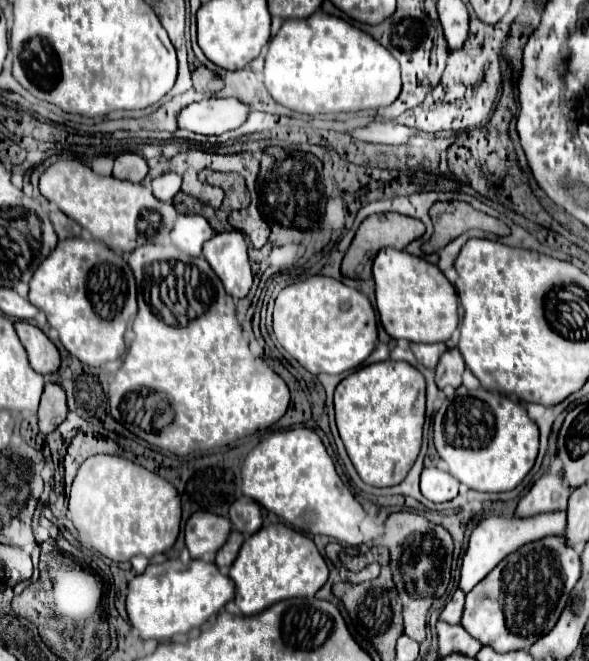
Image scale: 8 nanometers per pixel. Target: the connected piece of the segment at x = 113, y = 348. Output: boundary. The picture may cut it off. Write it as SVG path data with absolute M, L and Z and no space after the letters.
M67 238L59 242L55 252L51 252L51 256L47 256L47 260L43 260L43 264L35 270L35 276L31 278L29 300L47 314L47 322L59 332L61 344L83 364L101 366L123 356L127 322L137 312L137 288L127 262L107 246L93 240L87 242L83 238Z

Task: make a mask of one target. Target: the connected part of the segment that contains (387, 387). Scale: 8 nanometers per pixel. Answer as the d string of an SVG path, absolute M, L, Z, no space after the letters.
M385 360L359 368L335 390L335 420L347 454L369 486L395 486L415 464L425 424L425 378L407 362Z

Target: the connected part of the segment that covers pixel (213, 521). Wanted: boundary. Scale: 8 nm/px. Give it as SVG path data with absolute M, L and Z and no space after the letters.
M195 512L185 526L185 544L191 558L201 558L203 554L215 554L231 532L231 520L217 516L213 512Z

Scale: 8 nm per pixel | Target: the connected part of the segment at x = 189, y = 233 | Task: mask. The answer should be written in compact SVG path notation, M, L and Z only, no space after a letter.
M179 214L179 220L175 222L175 228L171 232L171 240L185 254L199 256L203 244L209 238L213 238L213 234L215 234L213 228L209 226L209 222L203 216L199 216L199 214L193 214L193 216Z

